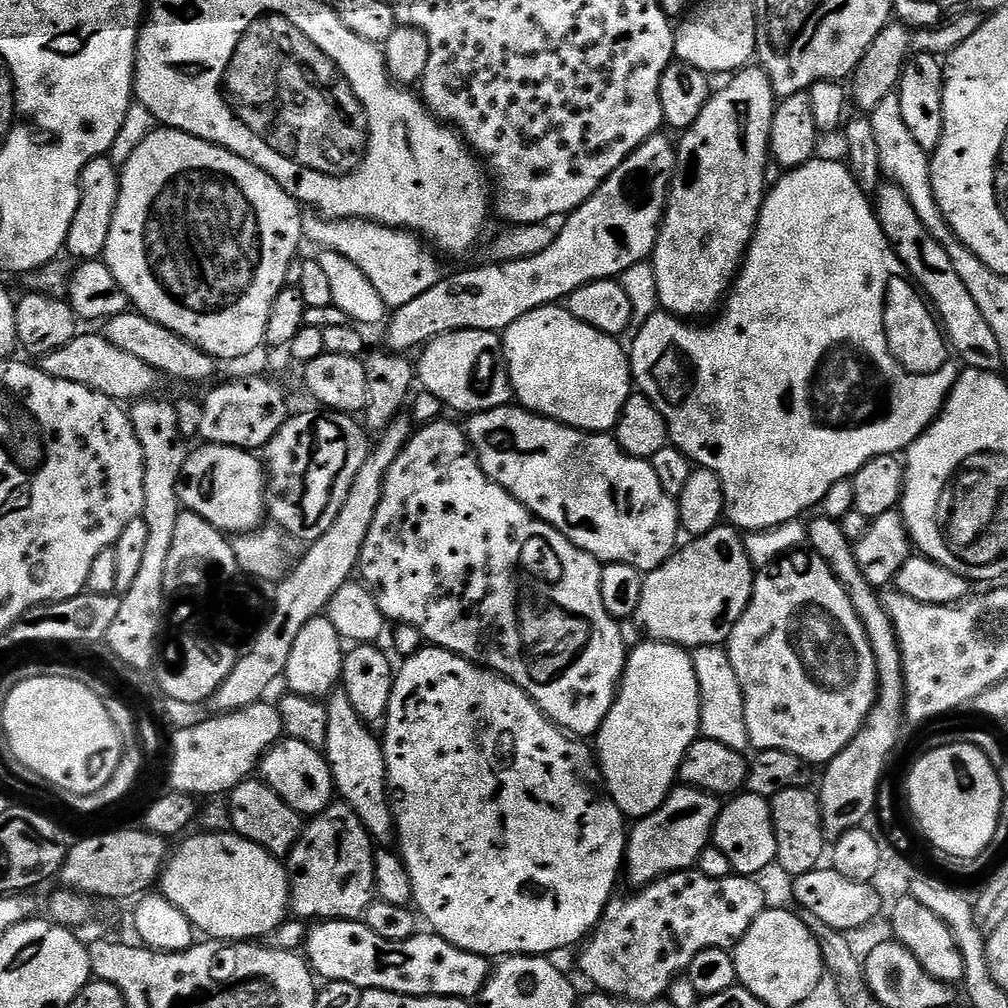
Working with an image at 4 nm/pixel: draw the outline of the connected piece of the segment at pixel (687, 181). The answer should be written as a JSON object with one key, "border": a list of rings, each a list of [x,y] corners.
{"border":[[[749,66],[740,69],[731,77],[732,80],[721,92],[713,91],[708,98],[708,105],[698,114],[698,118],[683,133],[684,136],[678,140],[678,159],[676,161],[676,174],[672,178],[672,190],[668,194],[668,204],[664,207],[664,220],[660,224],[660,233],[656,239],[656,245],[652,251],[650,262],[654,266],[654,278],[658,278],[658,298],[660,308],[663,311],[671,312],[673,316],[681,318],[693,318],[692,316],[708,316],[721,307],[722,301],[727,297],[735,279],[740,265],[744,262],[744,255],[748,253],[748,247],[752,241],[752,235],[756,232],[756,223],[760,217],[760,211],[764,205],[766,195],[766,183],[764,175],[768,172],[770,165],[770,130],[772,129],[772,119],[776,113],[778,97],[772,88],[772,83],[768,73],[759,66]]]}

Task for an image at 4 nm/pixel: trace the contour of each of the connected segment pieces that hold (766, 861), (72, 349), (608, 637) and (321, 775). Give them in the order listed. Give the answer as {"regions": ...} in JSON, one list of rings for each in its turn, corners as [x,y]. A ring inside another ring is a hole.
{"regions":[[[[750,791],[736,794],[721,807],[720,817],[716,819],[716,830],[714,833],[714,847],[722,850],[726,858],[730,858],[730,866],[737,876],[759,877],[759,872],[770,869],[776,862],[776,839],[774,838],[774,826],[772,825],[772,806],[763,796],[755,796]]],[[[103,334],[76,335],[66,346],[46,354],[42,358],[42,367],[46,374],[50,374],[50,378],[81,384],[90,390],[106,394],[117,402],[135,402],[151,397],[155,393],[152,391],[156,388],[156,380],[158,381],[158,373],[146,366],[146,362],[118,350],[118,346],[111,344]]],[[[441,418],[433,424],[417,427],[398,458],[394,458],[394,466],[390,466],[382,486],[382,502],[378,502],[378,514],[374,514],[374,522],[370,522],[370,534],[366,534],[366,542],[362,546],[358,576],[376,599],[378,610],[382,610],[385,621],[392,623],[393,620],[396,626],[414,626],[429,645],[445,648],[447,652],[466,658],[474,665],[483,665],[497,676],[513,680],[557,728],[564,729],[573,737],[595,737],[606,714],[610,714],[620,679],[624,677],[624,663],[628,661],[630,648],[624,645],[621,621],[615,620],[610,610],[606,610],[606,602],[602,602],[601,561],[586,550],[574,546],[557,528],[533,516],[526,510],[526,506],[519,504],[505,488],[491,480],[480,469],[476,454],[468,443],[467,431],[461,425],[459,428],[451,424],[448,418]]],[[[281,739],[269,750],[258,769],[259,775],[265,784],[271,786],[274,794],[286,802],[295,812],[305,818],[311,818],[328,809],[328,805],[334,800],[334,785],[332,783],[332,771],[328,760],[321,749],[314,746],[306,746],[306,742]]]]}

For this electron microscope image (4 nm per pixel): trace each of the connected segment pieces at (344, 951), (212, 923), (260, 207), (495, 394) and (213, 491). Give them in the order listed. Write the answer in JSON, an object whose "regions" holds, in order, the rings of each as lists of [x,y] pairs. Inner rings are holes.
{"regions":[[[[325,920],[313,923],[307,931],[306,959],[313,973],[324,982],[350,982],[350,986],[358,986],[361,990],[377,988],[407,996],[457,996],[467,1001],[479,997],[490,975],[489,957],[462,950],[435,934],[427,935],[417,934],[402,942],[386,942],[386,938],[378,938],[378,934],[360,920]]],[[[235,832],[222,834],[192,834],[189,840],[181,839],[169,855],[158,881],[159,895],[165,896],[186,918],[190,918],[197,933],[213,940],[225,942],[252,942],[261,936],[267,938],[278,925],[290,916],[290,885],[288,869],[266,849],[250,842]]],[[[157,127],[155,132],[130,154],[130,158],[119,169],[120,193],[118,206],[114,210],[114,218],[110,224],[110,238],[106,240],[104,264],[114,274],[118,286],[128,295],[128,303],[135,311],[146,318],[158,322],[158,326],[166,326],[166,330],[174,330],[182,338],[186,338],[194,346],[198,346],[206,354],[210,354],[217,362],[224,360],[240,360],[248,356],[256,347],[264,344],[266,334],[266,318],[270,318],[270,306],[274,298],[286,287],[284,280],[288,276],[288,267],[302,245],[301,205],[274,178],[270,178],[258,166],[246,162],[246,158],[236,156],[230,150],[219,148],[216,144],[206,142],[197,136],[180,132],[176,128]]],[[[449,332],[430,341],[419,356],[418,380],[423,391],[434,394],[451,411],[453,408],[456,412],[467,414],[489,412],[505,407],[513,399],[502,340],[497,333]]],[[[205,443],[204,448],[189,451],[188,461],[180,475],[178,494],[187,511],[198,514],[225,534],[252,534],[266,520],[266,468],[259,455],[242,448]]]]}

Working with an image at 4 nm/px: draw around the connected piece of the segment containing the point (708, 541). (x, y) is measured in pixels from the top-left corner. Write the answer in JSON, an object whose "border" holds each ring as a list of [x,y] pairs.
{"border":[[[731,526],[715,528],[705,536],[697,536],[687,542],[689,544],[684,549],[673,551],[665,564],[643,577],[642,598],[634,620],[640,623],[641,630],[648,635],[645,637],[652,642],[674,644],[685,650],[720,646],[727,641],[750,602],[757,569],[746,554],[744,536]]]}

